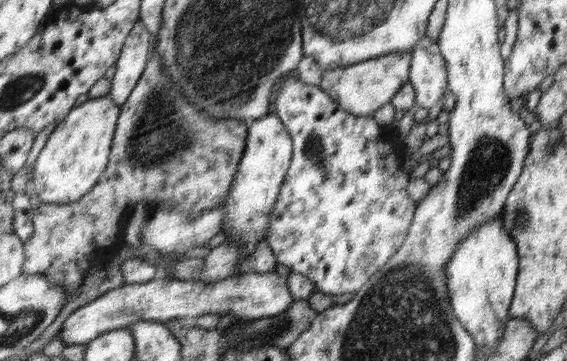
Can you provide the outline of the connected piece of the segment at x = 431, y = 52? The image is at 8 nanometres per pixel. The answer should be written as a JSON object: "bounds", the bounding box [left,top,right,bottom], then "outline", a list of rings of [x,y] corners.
{"bounds":[410,36,447,109],"outline":[[[423,36],[411,52],[410,77],[415,88],[415,107],[431,109],[447,88],[445,58],[436,40]]]}

